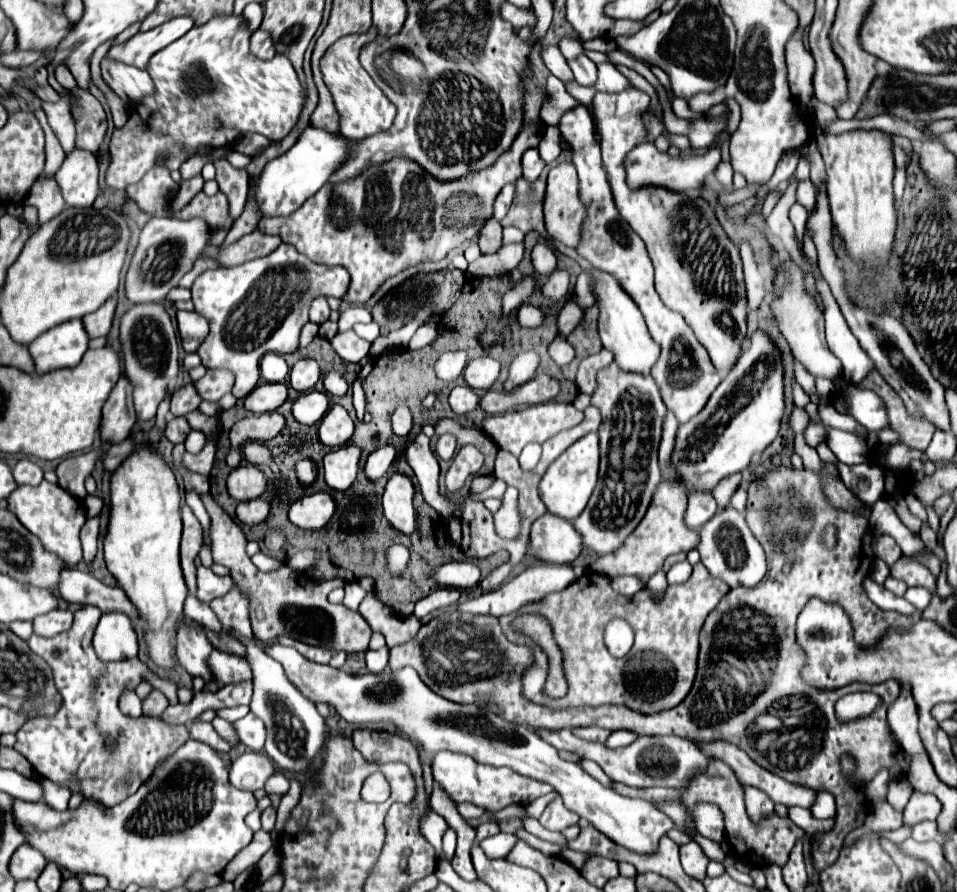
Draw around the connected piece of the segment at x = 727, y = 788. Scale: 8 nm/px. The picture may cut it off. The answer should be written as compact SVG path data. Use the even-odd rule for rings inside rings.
M710 762L707 772L695 776L691 786L687 786L687 790L683 790L683 805L690 816L692 816L691 808L695 802L713 802L721 808L721 812L725 816L727 842L729 842L729 846L733 846L733 854L739 856L741 860L745 860L746 854L747 860L745 862L749 862L749 864L783 866L789 858L791 848L795 846L795 840L805 834L805 832L797 832L797 826L791 820L777 816L777 812L773 812L771 816L767 816L765 820L755 824L747 816L741 784L737 782L733 770L725 763ZM717 774L721 774L721 776L717 776Z

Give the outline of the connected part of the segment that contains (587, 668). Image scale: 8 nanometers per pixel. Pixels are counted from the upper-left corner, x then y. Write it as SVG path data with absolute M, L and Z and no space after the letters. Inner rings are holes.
M699 562L693 566L693 574L685 584L669 586L661 602L653 602L647 588L639 590L633 598L625 598L611 588L611 580L587 570L567 588L547 594L539 602L523 606L525 612L539 612L551 620L555 642L565 660L565 680L569 692L563 700L551 700L543 696L543 684L547 678L547 656L541 648L535 648L531 640L511 632L511 620L515 614L501 616L501 628L509 642L529 646L533 652L533 664L523 672L523 696L533 704L547 706L551 710L583 708L601 704L623 704L641 714L655 714L677 706L691 690L697 674L699 632L709 612L727 594L729 586L713 578ZM611 618L623 618L635 632L635 642L629 654L621 660L613 658L605 646L603 630Z

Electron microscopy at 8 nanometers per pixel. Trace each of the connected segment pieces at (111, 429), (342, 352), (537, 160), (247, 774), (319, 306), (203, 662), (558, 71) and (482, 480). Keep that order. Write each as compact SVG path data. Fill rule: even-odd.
M121 376L121 380L115 384L113 392L109 394L103 406L99 440L107 444L119 444L129 436L133 426L135 426L135 408L131 400L131 384L127 384L127 378Z
M352 329L336 334L330 342L335 352L349 363L359 363L368 355L371 346L371 343L357 336Z
M529 148L529 150L523 154L523 176L521 176L521 178L527 180L527 182L537 180L539 174L541 174L541 170L543 170L543 166L545 166L545 162L541 160L539 150L537 150L537 148Z
M245 752L237 760L233 760L229 780L239 790L255 792L265 786L265 782L277 772L273 760L263 752Z
M323 296L315 298L313 304L311 304L311 308L309 308L309 318L311 318L311 322L323 324L323 322L329 318L329 314L331 314L331 308L329 308L329 304L327 304L327 298L323 298Z
M181 626L177 630L177 640L175 640L177 662L193 678L203 678L205 684L213 682L213 672L207 664L207 658L211 652L213 648L201 630L191 628L191 626Z
M549 46L549 48L541 48L541 56L547 64L547 68L561 80L561 82L575 82L573 80L573 72L565 60L565 56L561 54L561 50L557 46Z
M476 475L473 477L471 481L471 490L473 490L474 493L480 493L490 488L495 481L496 479L493 475L489 476Z

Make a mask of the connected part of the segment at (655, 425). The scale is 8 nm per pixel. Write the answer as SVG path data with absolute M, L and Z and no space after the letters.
M613 362L597 376L599 388L591 404L599 408L603 422L599 426L599 480L585 510L573 520L577 532L583 536L583 546L595 554L607 554L623 544L625 536L635 530L647 512L651 496L661 480L657 464L657 450L667 408L661 400L659 388L651 376L633 376L619 372Z

